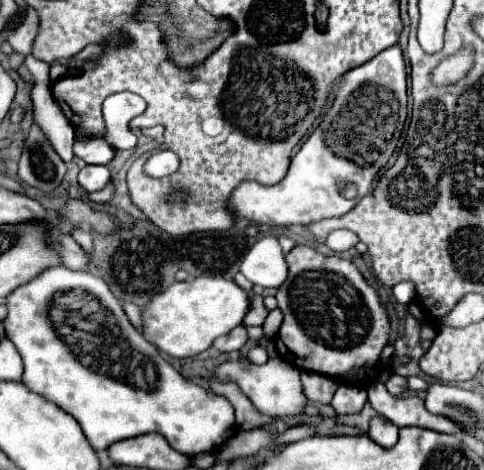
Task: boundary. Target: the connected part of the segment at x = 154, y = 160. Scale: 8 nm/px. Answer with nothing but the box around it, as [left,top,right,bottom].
[144,151,179,178]

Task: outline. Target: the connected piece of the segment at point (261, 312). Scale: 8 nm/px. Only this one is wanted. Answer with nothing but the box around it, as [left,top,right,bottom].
[244,293,268,325]

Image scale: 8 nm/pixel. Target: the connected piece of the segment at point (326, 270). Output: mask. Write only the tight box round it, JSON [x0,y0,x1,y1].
[276,245,390,385]

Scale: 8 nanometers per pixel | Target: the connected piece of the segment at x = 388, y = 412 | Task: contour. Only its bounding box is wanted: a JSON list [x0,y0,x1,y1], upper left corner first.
[367,381,464,435]

